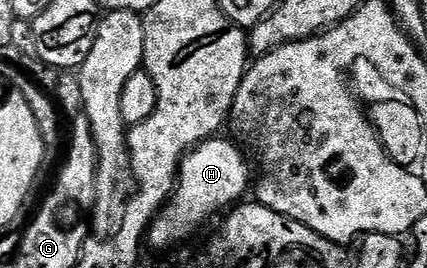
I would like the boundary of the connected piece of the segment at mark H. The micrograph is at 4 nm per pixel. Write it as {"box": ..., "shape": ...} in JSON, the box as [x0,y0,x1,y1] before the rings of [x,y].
{"box":[149,136,253,250],"shape":[[[223,136],[208,138],[195,147],[179,165],[174,194],[167,199],[159,217],[151,223],[149,246],[155,250],[167,250],[193,237],[218,210],[226,211],[234,207],[246,190],[248,193],[253,178],[252,171],[251,174],[247,171],[242,153],[244,151],[234,141],[226,142]]]}

